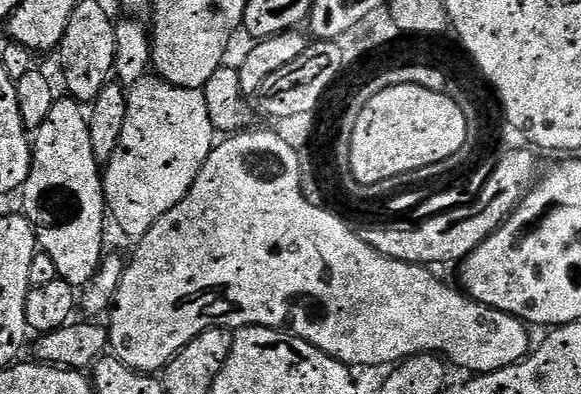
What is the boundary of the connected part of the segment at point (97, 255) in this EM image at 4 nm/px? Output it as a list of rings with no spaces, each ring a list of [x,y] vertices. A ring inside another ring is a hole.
[[[69,96],[59,97],[52,104],[52,112],[48,112],[48,120],[37,126],[35,134],[38,135],[32,138],[30,175],[20,191],[22,210],[34,225],[39,247],[56,263],[59,279],[69,286],[84,288],[96,276],[104,257],[102,241],[106,238],[108,207],[104,174],[96,160],[96,152],[92,152],[90,123],[83,103]]]

